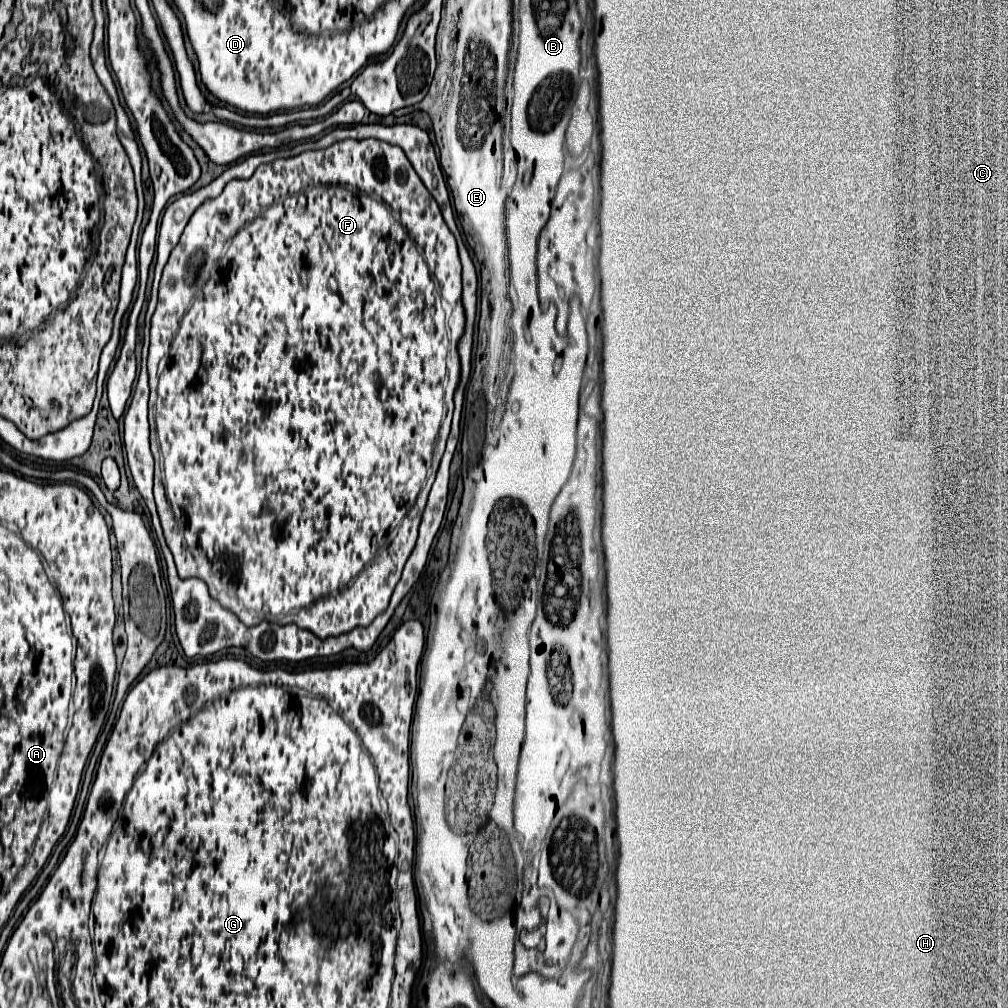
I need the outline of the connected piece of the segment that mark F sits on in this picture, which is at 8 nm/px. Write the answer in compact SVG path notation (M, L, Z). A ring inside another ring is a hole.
M374 138L342 140L334 142L326 150L308 150L298 156L278 158L270 164L262 164L252 178L228 182L218 198L208 200L208 204L202 204L192 214L178 246L172 250L163 269L158 303L151 319L147 368L150 448L155 462L153 494L156 503L156 492L166 490L166 498L170 500L170 508L176 516L174 528L166 530L168 536L164 537L174 554L178 574L182 578L196 576L206 580L212 588L212 596L218 598L228 610L236 612L246 626L256 626L262 620L278 624L294 622L296 626L310 630L320 638L328 638L350 632L356 626L366 626L386 610L392 590L400 580L404 562L416 544L420 516L451 430L454 390L460 380L456 342L464 333L465 326L464 308L460 300L460 272L462 266L458 260L458 248L454 248L454 236L446 228L446 222L438 212L438 204L434 204L430 192L422 180L418 180L418 174L414 172L406 154L398 146L378 142ZM198 250L206 254L206 262L200 267L202 272L198 272L198 268L188 268L190 256ZM396 526L398 536L386 542L388 532Z

